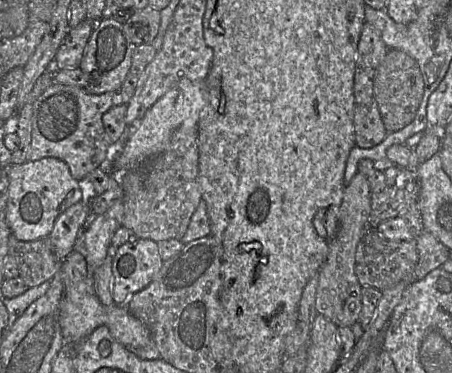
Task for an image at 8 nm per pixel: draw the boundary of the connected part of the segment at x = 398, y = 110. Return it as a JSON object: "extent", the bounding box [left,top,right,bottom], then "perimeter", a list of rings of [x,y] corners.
{"extent":[373,48,425,133],"perimeter":[[[389,48],[376,68],[373,94],[387,133],[401,130],[410,124],[422,102],[425,81],[419,64],[407,53]]]}

